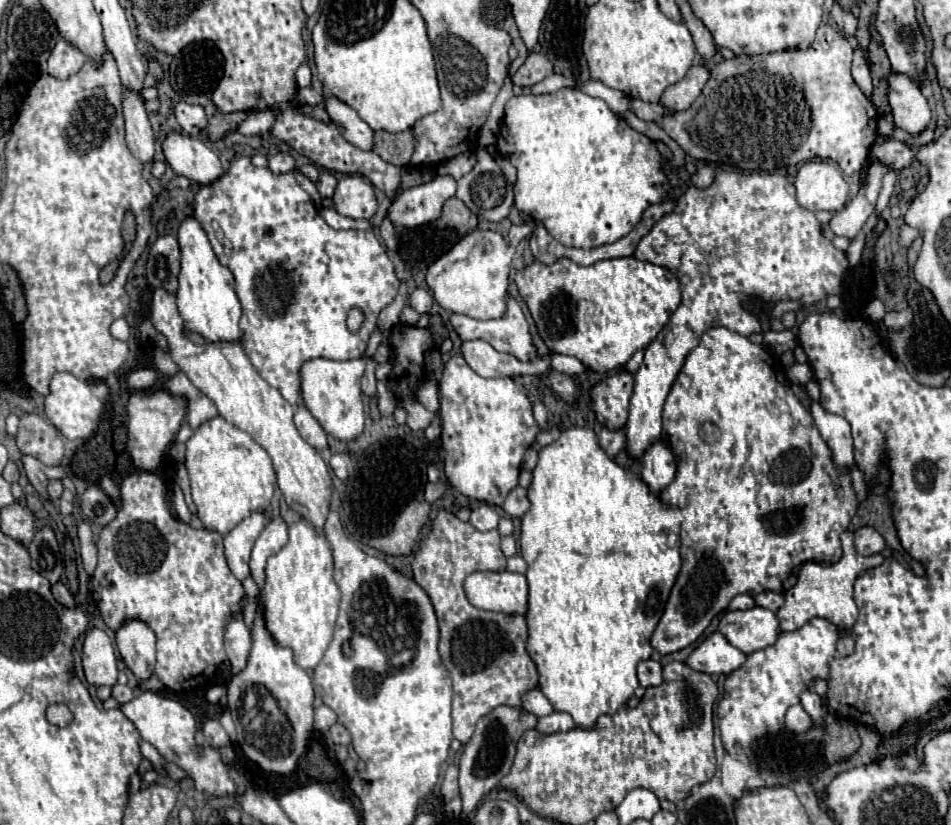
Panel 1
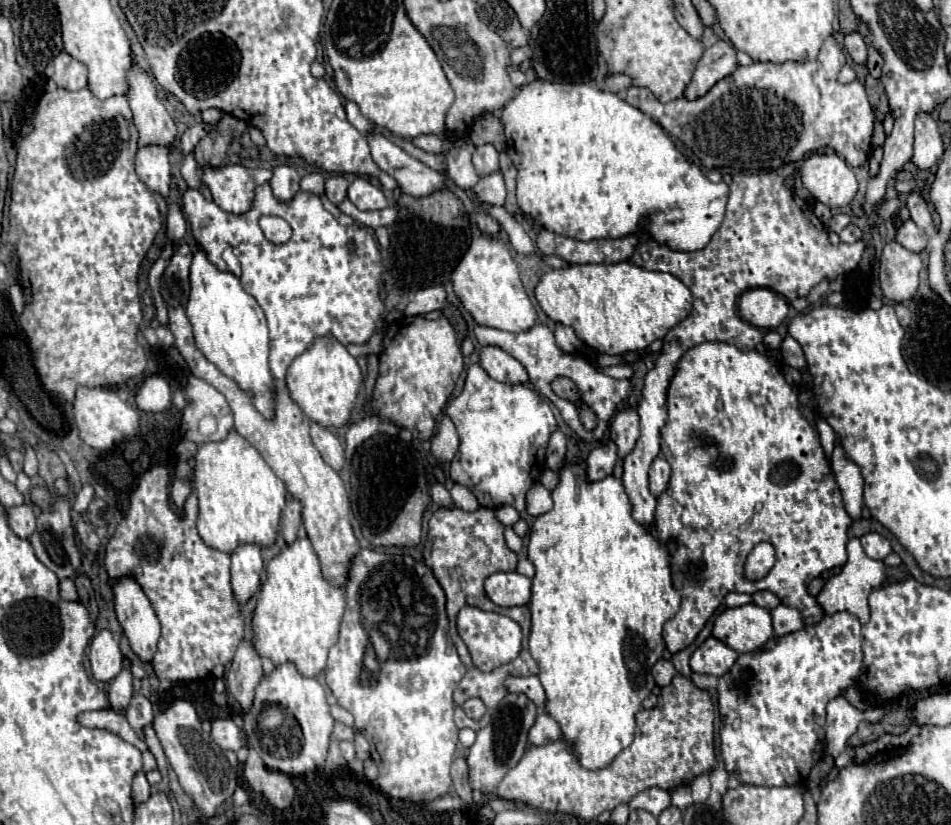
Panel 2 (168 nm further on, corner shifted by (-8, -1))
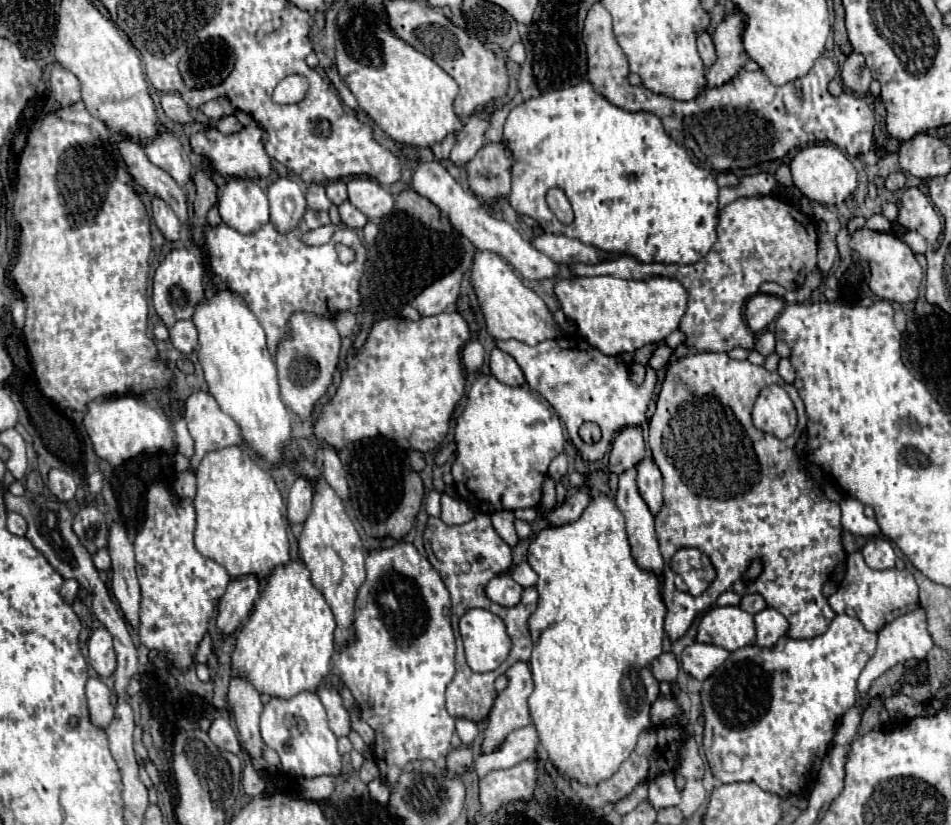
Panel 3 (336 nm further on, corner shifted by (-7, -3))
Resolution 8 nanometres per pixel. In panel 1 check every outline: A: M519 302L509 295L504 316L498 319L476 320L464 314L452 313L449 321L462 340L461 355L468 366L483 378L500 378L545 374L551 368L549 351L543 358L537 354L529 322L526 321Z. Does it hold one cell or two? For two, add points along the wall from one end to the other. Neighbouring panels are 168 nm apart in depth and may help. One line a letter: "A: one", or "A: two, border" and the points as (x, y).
A: two, border (462, 341), (483, 339), (495, 349), (510, 353), (524, 362), (538, 358)

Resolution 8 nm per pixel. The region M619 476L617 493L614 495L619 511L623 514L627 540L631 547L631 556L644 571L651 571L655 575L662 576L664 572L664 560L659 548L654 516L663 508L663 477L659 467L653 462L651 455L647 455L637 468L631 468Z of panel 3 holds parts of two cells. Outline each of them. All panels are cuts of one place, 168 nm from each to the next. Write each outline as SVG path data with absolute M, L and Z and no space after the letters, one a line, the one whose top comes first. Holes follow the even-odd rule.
M649 454L636 468L636 487L649 511L657 516L663 508L663 477Z
M631 468L623 472L619 476L619 485L617 493L614 495L614 502L616 502L619 511L623 514L625 529L627 530L627 540L631 547L631 556L635 558L635 562L644 571L651 571L655 575L662 576L664 572L664 560L659 548L656 529L654 525L654 515L649 511L649 507L636 487L636 468Z

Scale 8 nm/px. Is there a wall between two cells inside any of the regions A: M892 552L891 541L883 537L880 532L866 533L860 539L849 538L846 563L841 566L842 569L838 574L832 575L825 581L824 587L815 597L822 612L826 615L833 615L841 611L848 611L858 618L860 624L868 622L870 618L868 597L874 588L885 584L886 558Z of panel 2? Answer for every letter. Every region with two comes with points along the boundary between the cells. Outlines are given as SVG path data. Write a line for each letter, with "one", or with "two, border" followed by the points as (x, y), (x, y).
A: two, border (859, 539), (863, 550), (869, 556), (885, 561)

